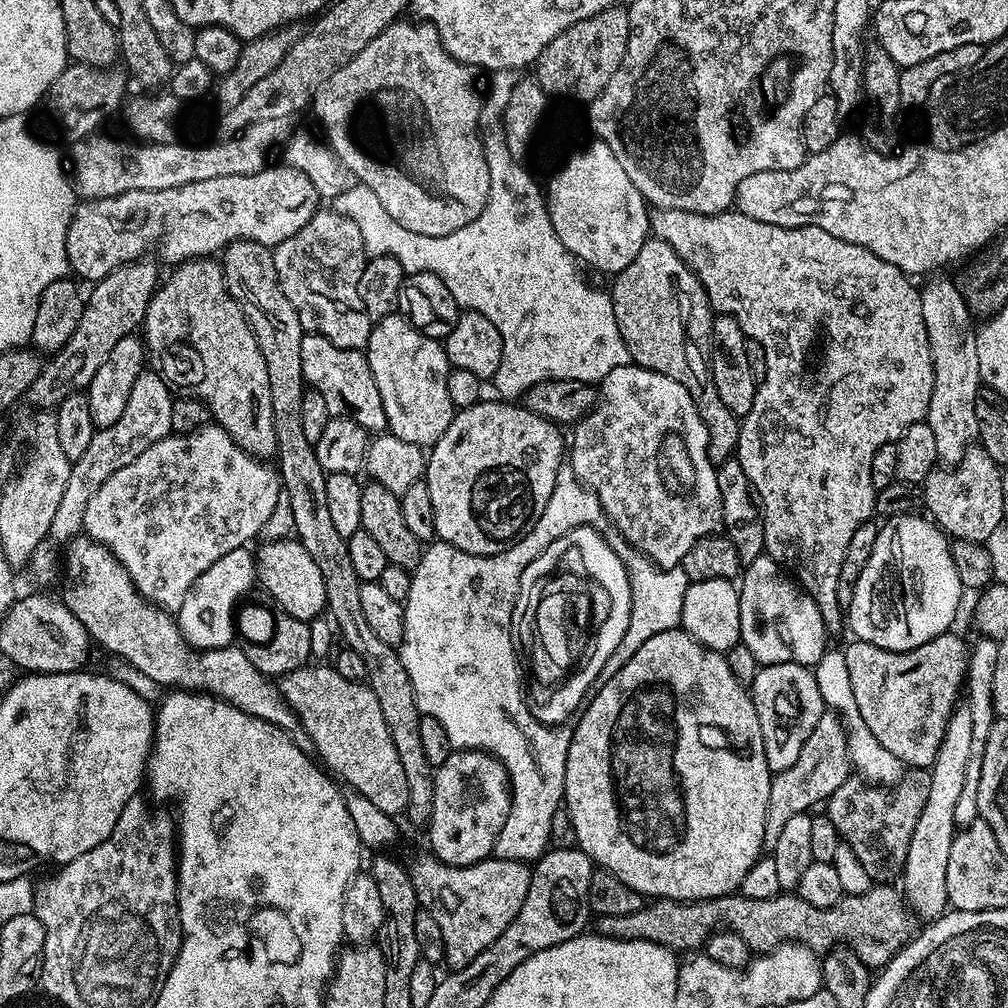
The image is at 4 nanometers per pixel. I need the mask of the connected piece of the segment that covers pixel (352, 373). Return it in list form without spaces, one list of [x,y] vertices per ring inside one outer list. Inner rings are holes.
[[[306,334],[302,338],[302,374],[305,385],[326,398],[326,406],[333,417],[344,416],[358,422],[369,434],[380,434],[387,429],[382,394],[378,394],[378,382],[374,382],[367,355],[361,349],[339,348],[326,338]]]

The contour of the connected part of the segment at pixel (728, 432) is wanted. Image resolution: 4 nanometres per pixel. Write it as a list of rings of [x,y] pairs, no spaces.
[[[649,238],[634,262],[615,273],[610,287],[614,318],[628,347],[631,363],[674,378],[690,394],[708,435],[708,457],[712,464],[733,459],[740,437],[741,417],[730,414],[712,381],[710,356],[706,349],[712,335],[714,313],[698,277],[666,242]]]

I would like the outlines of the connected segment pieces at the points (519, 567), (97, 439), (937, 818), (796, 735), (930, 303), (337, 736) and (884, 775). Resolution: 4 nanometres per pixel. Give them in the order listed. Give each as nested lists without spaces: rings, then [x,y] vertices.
[[[561,467],[554,492],[550,494],[550,502],[546,502],[546,510],[542,510],[542,518],[538,518],[532,528],[513,540],[497,556],[475,556],[443,542],[429,543],[421,551],[418,566],[411,569],[410,594],[402,601],[404,641],[399,644],[398,651],[402,666],[406,666],[406,674],[410,674],[410,686],[414,686],[414,698],[421,716],[438,718],[438,722],[442,722],[446,738],[450,738],[453,749],[475,748],[488,752],[497,756],[508,772],[512,805],[492,847],[492,856],[497,860],[535,862],[549,847],[552,823],[556,820],[556,811],[561,811],[564,799],[566,754],[570,750],[572,737],[572,728],[568,726],[558,729],[557,732],[543,728],[543,722],[535,720],[537,717],[522,687],[522,668],[518,663],[518,648],[514,643],[512,625],[515,600],[521,596],[520,579],[526,566],[530,566],[530,562],[534,562],[534,558],[538,558],[538,554],[542,554],[546,546],[550,546],[550,542],[558,542],[558,538],[570,534],[570,530],[587,527],[605,537],[614,554],[622,558],[630,582],[632,599],[626,634],[622,634],[622,642],[614,650],[614,654],[606,658],[606,666],[602,666],[596,679],[595,687],[601,688],[606,686],[606,682],[610,682],[610,678],[614,678],[614,674],[618,674],[618,670],[622,670],[622,666],[626,666],[626,662],[630,662],[630,658],[634,658],[634,654],[638,654],[638,650],[647,640],[654,638],[654,634],[681,627],[682,602],[690,581],[683,568],[659,568],[652,563],[650,557],[639,552],[622,535],[618,526],[612,523],[600,499],[588,491],[583,482],[577,480],[571,467]]]
[[[145,370],[138,374],[134,386],[130,386],[130,398],[126,398],[126,410],[122,410],[122,418],[99,429],[94,438],[90,438],[90,447],[82,454],[82,458],[72,461],[70,478],[66,478],[66,490],[62,490],[54,522],[50,522],[48,536],[53,541],[67,542],[73,536],[81,535],[86,506],[90,506],[90,498],[98,494],[98,486],[102,486],[110,474],[122,470],[122,466],[130,466],[130,462],[134,462],[138,454],[150,450],[154,442],[170,435],[173,399],[173,389],[159,372]]]
[[[957,706],[952,712],[950,722],[946,722],[946,734],[942,734],[942,746],[938,748],[938,758],[934,758],[932,767],[928,772],[928,793],[926,806],[922,806],[922,814],[914,826],[914,838],[910,838],[910,850],[906,850],[906,862],[902,873],[902,891],[905,901],[917,917],[924,922],[931,922],[938,916],[943,916],[949,907],[946,894],[946,862],[950,862],[950,846],[956,837],[958,826],[954,822],[954,806],[958,806],[958,798],[962,794],[962,786],[966,786],[966,770],[970,766],[973,756],[972,747],[972,720],[970,710],[966,706]]]
[[[769,664],[761,667],[750,689],[752,704],[758,714],[758,726],[762,730],[762,742],[766,762],[772,773],[790,770],[802,754],[810,730],[818,726],[818,718],[826,708],[816,708],[812,700],[796,700],[796,684],[792,684],[792,664]]]
[[[940,274],[921,287],[922,316],[930,338],[931,360],[934,362],[934,392],[925,416],[937,439],[938,461],[955,466],[979,437],[977,402],[983,380],[978,370],[977,327],[974,314],[959,288]]]
[[[305,666],[279,677],[278,687],[294,714],[298,714],[319,763],[333,777],[344,779],[347,787],[370,798],[378,810],[399,817],[399,812],[401,815],[408,806],[406,774],[374,690],[367,683],[342,678],[335,667],[312,667]]]
[[[824,651],[822,658],[814,666],[814,671],[818,690],[822,694],[825,705],[844,721],[844,733],[848,735],[848,759],[851,767],[855,771],[857,768],[861,772],[857,773],[869,784],[895,785],[902,776],[901,762],[898,758],[894,758],[894,754],[890,754],[890,750],[886,750],[886,746],[882,746],[882,742],[878,742],[878,738],[874,738],[874,734],[870,734],[866,722],[862,722],[858,702],[854,702],[854,690],[850,686],[850,673],[846,670],[846,658],[843,651],[832,651]]]

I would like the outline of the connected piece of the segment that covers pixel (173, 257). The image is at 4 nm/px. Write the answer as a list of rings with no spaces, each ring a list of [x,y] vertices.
[[[265,166],[258,174],[230,174],[222,178],[210,178],[206,182],[190,182],[170,190],[127,192],[97,200],[81,199],[72,213],[66,234],[68,267],[73,273],[77,272],[75,275],[81,281],[97,282],[106,278],[115,268],[141,259],[151,248],[168,266],[175,266],[186,260],[211,257],[234,240],[253,240],[269,246],[286,242],[286,238],[298,234],[298,230],[310,222],[322,199],[306,174],[289,166],[272,167]]]

